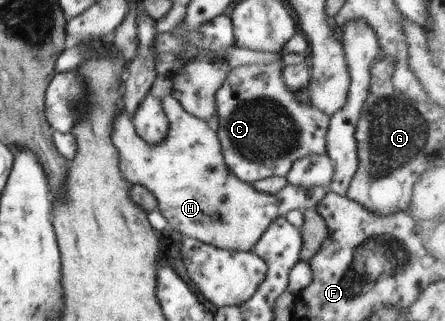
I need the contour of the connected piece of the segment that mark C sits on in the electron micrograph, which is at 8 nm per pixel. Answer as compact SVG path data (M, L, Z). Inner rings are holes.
M283 63L245 64L232 67L216 92L214 129L226 168L242 180L253 183L270 176L286 176L296 160L326 150L329 116L296 98L282 78Z

